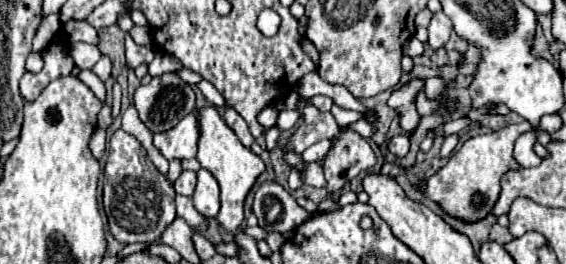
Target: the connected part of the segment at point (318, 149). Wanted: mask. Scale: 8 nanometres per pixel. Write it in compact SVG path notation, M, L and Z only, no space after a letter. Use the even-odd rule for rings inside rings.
M322 140L322 142L312 144L312 146L310 146L308 150L304 150L304 154L302 154L302 156L304 156L304 162L306 162L306 164L310 164L310 162L318 162L318 164L322 166L328 148L330 148L330 140Z

